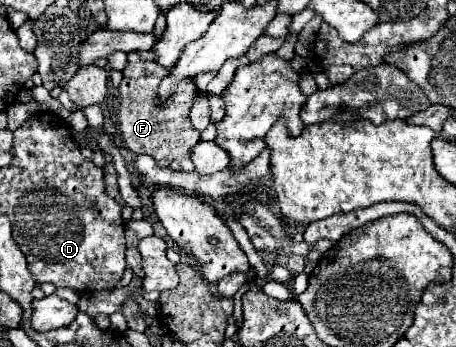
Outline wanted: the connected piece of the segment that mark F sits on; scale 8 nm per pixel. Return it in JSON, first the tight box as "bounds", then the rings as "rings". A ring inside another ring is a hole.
{"bounds":[103,52,199,166],"rings":[[[136,52],[128,53],[128,63],[123,70],[123,79],[117,94],[113,96],[113,106],[103,110],[107,114],[105,120],[113,120],[115,132],[113,138],[117,144],[127,146],[135,154],[149,154],[155,158],[157,166],[169,166],[169,162],[189,162],[189,148],[199,142],[199,132],[189,122],[189,108],[193,104],[193,98],[197,96],[197,86],[193,80],[181,82],[175,88],[175,94],[165,102],[155,106],[155,94],[157,84],[161,78],[169,74],[169,70],[163,70],[163,66],[153,61],[145,61]],[[143,66],[147,66],[147,76],[143,72]]]}

